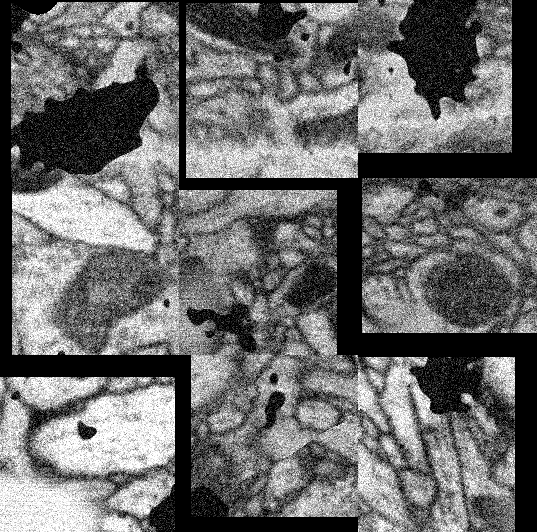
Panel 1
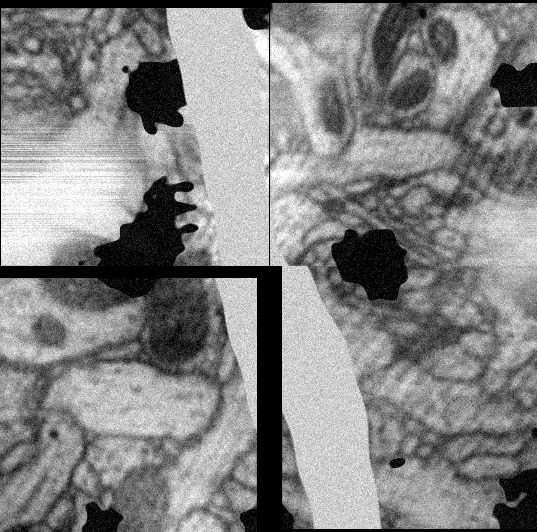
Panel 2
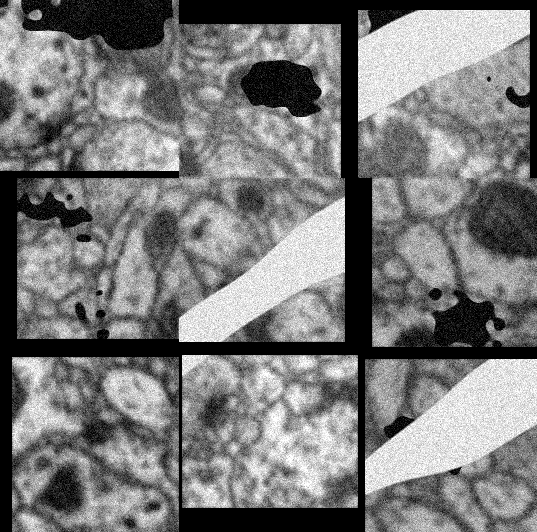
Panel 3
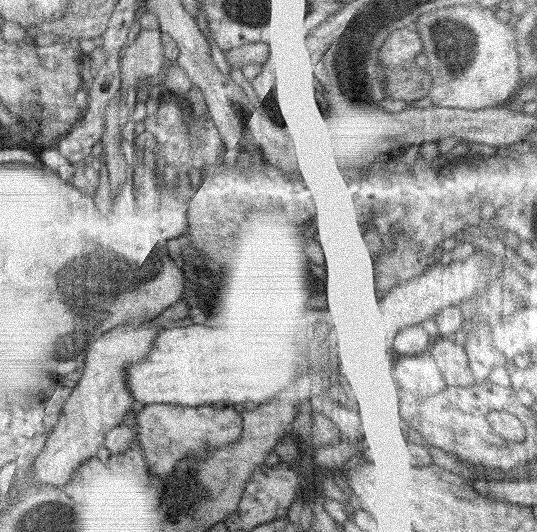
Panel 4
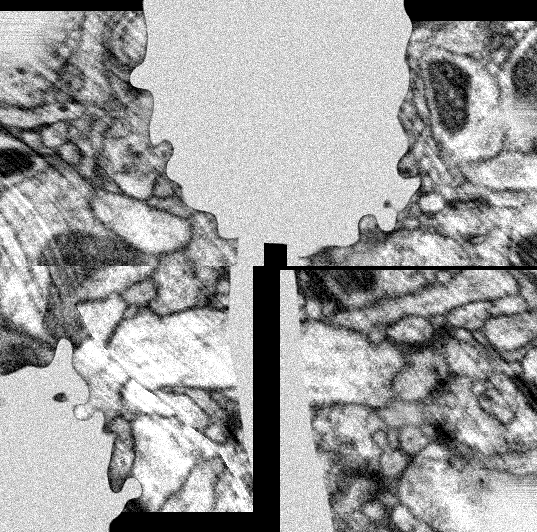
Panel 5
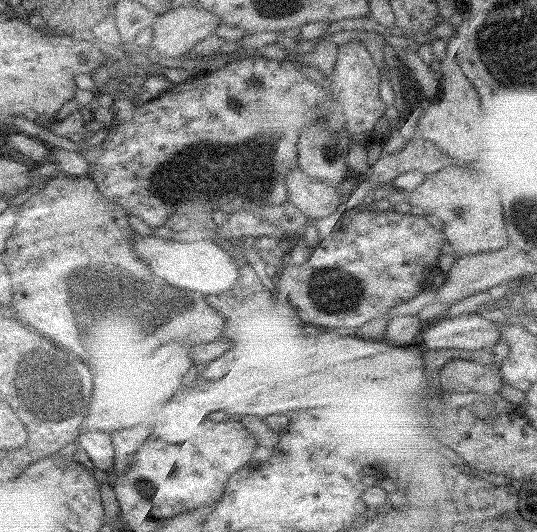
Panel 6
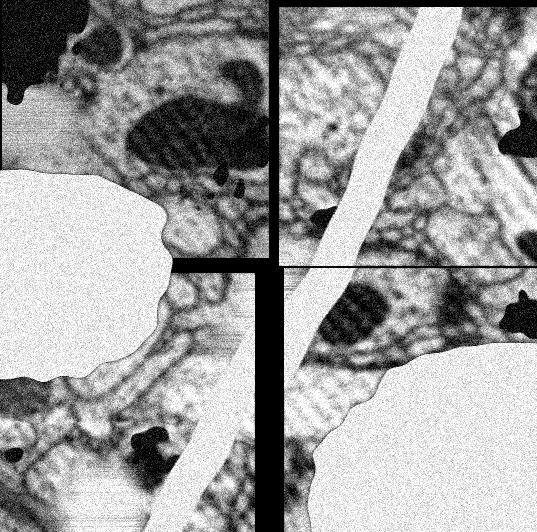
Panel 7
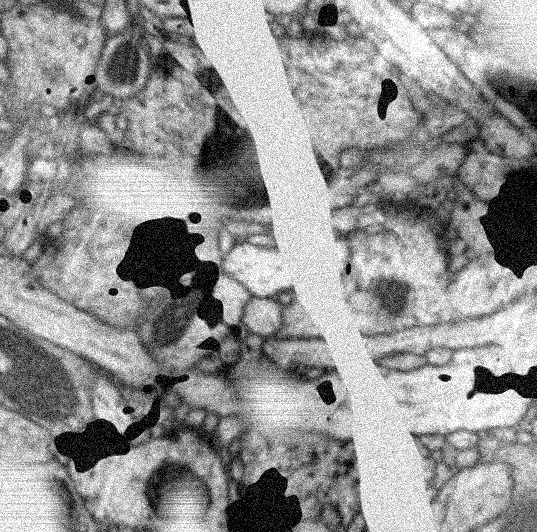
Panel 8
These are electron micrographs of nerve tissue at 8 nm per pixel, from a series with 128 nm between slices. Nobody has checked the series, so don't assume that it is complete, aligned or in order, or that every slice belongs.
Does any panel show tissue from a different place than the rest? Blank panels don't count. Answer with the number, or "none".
3

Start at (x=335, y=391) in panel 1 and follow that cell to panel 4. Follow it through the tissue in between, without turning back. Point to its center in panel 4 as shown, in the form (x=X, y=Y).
(x=457, y=424)

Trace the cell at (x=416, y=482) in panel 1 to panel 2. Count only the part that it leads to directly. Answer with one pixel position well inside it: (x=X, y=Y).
(x=473, y=468)

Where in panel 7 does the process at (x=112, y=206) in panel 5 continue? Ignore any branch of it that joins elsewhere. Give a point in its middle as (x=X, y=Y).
(x=192, y=228)

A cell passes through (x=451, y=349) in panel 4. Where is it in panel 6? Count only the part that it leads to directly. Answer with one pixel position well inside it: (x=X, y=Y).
(x=461, y=375)

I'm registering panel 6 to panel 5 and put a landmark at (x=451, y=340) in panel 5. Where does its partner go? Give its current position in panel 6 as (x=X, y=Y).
(x=430, y=345)

